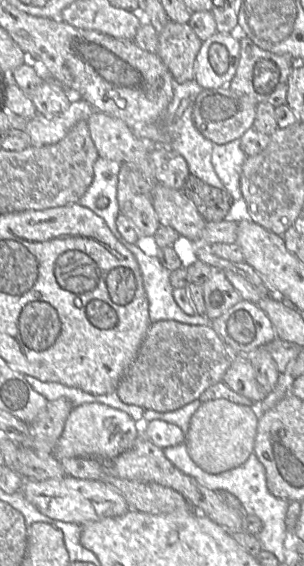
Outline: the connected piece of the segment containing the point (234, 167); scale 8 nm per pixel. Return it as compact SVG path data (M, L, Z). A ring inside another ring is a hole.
M239 139L226 144L215 144L213 147L211 157L213 168L226 191L233 198L233 204L243 199L240 190L240 175L246 158L246 154L240 147Z

